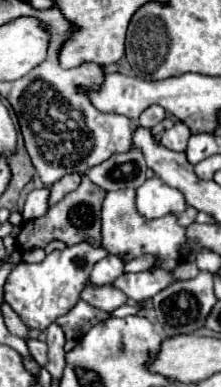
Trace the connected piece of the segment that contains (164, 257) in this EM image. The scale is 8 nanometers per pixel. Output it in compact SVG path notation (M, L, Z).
M119 189L109 191L103 201L103 247L113 255L125 255L127 261L145 253L161 257L161 267L173 271L179 265L179 247L185 243L185 227L177 225L177 215L165 215L161 219L145 219L137 213L135 191Z

